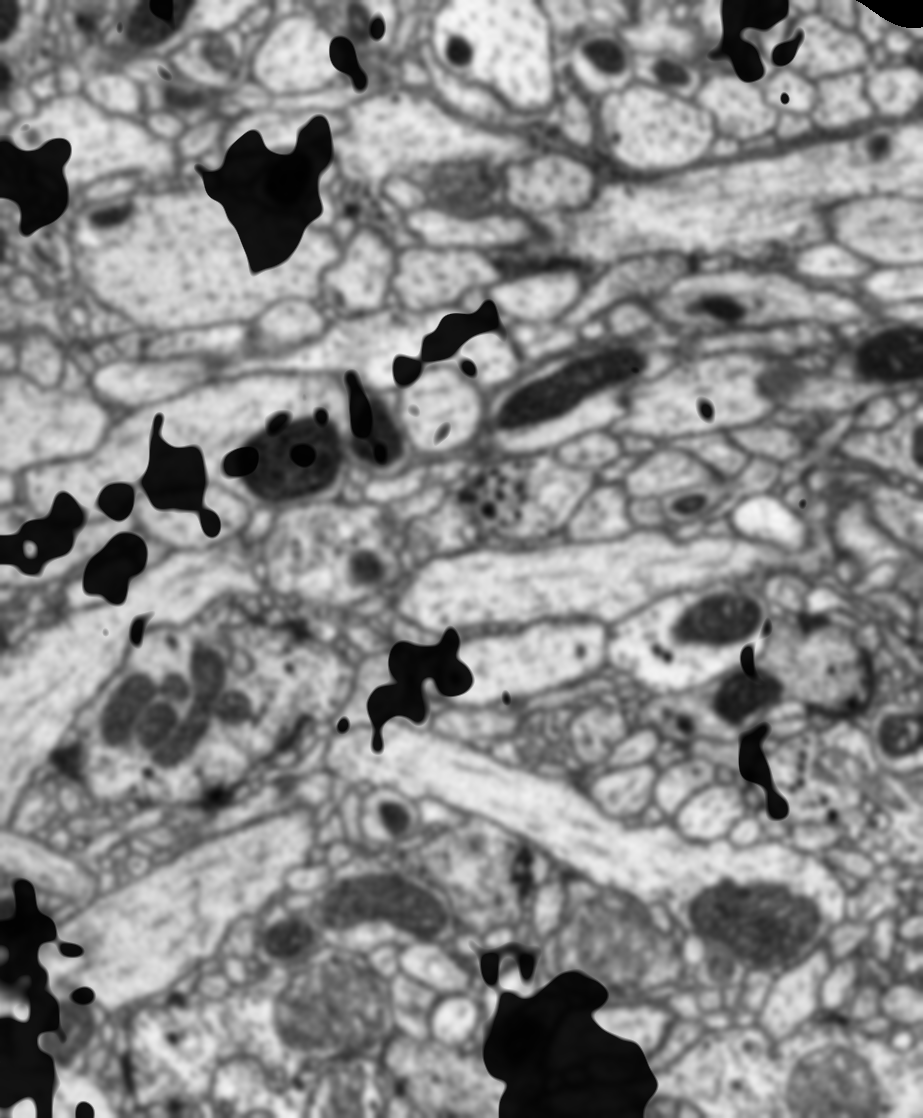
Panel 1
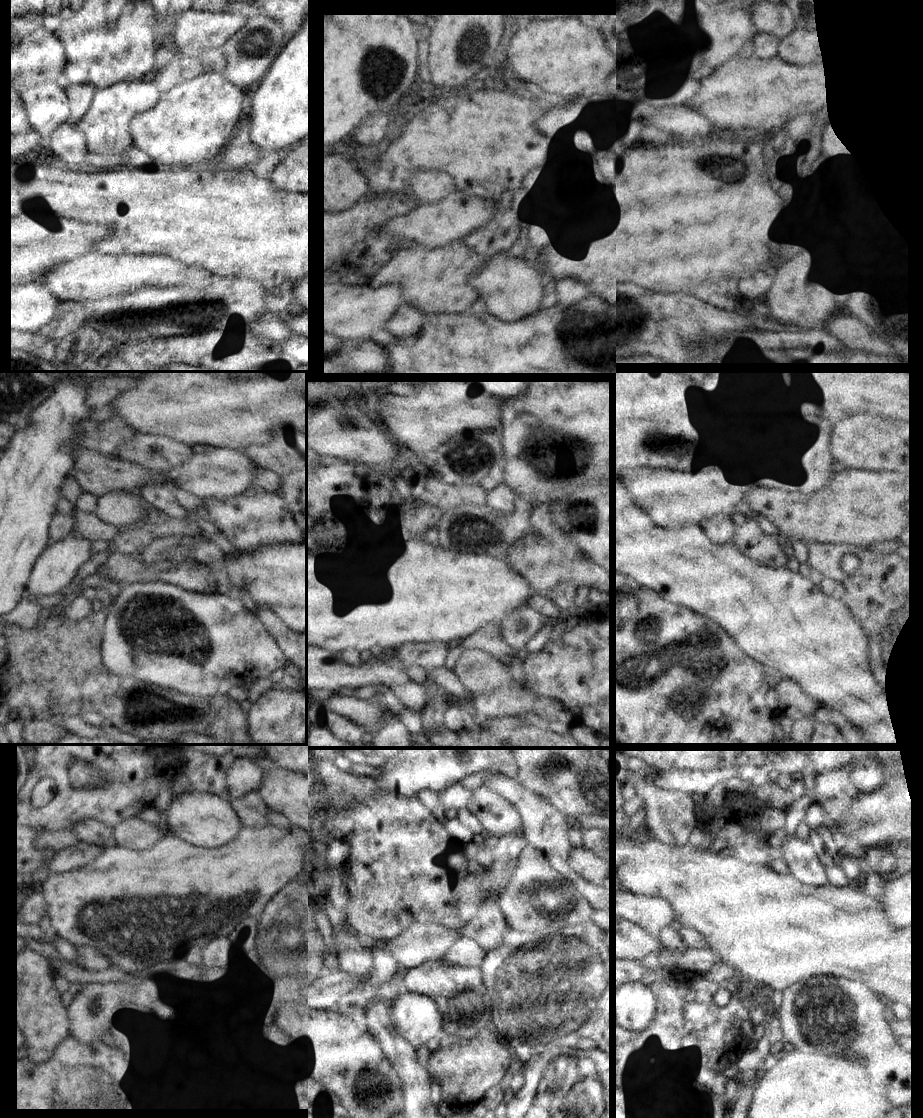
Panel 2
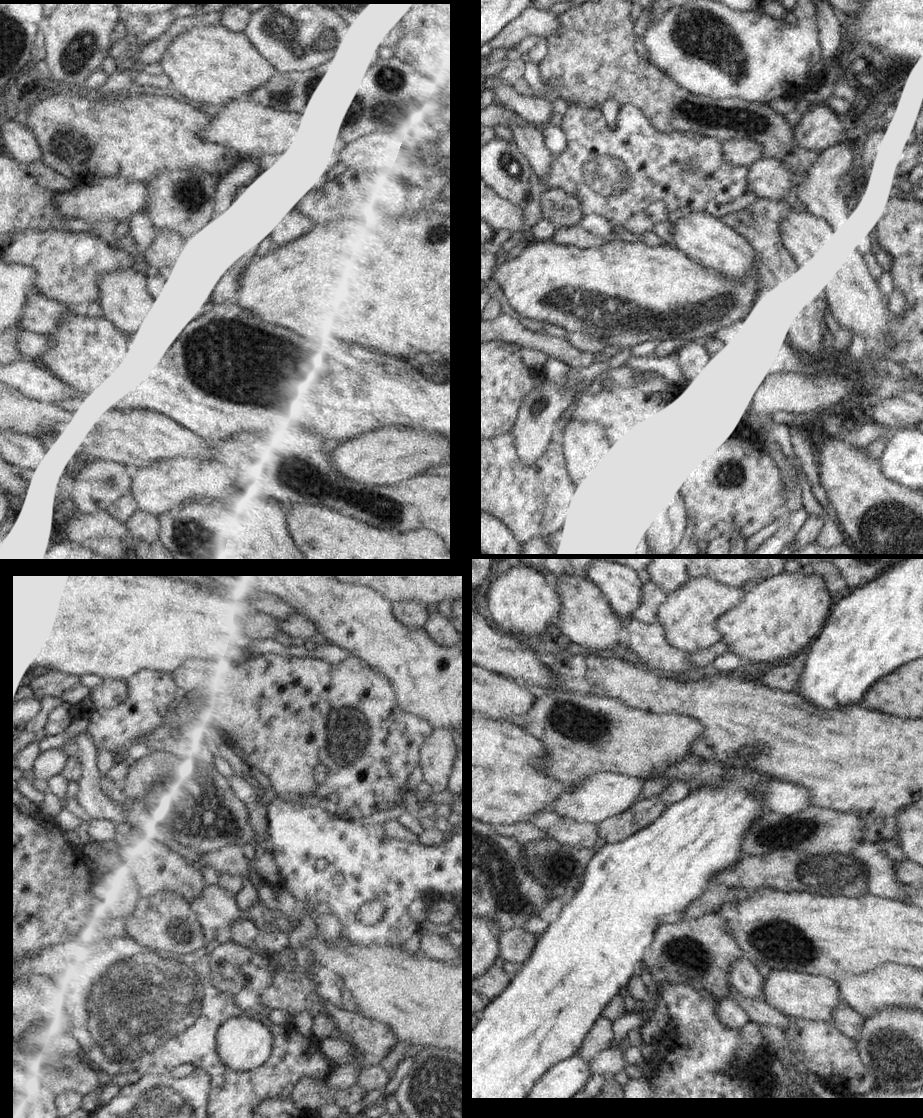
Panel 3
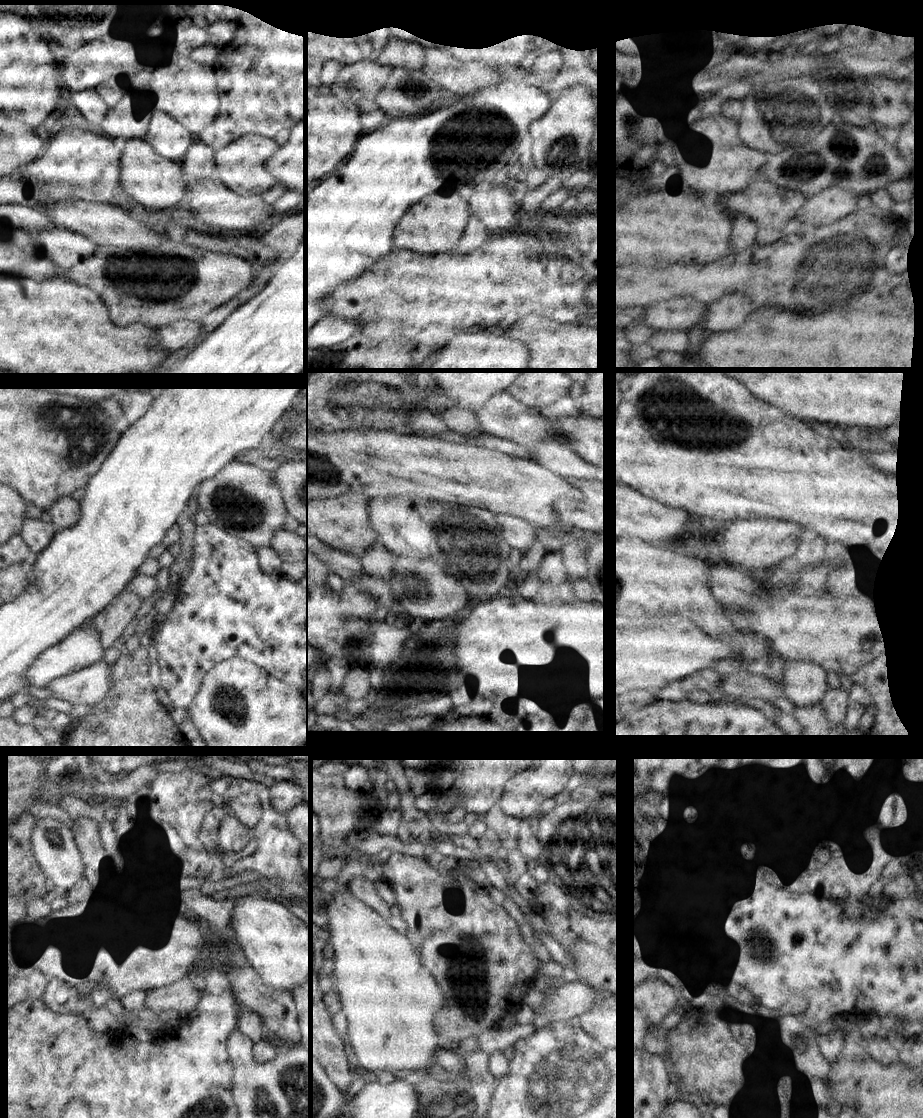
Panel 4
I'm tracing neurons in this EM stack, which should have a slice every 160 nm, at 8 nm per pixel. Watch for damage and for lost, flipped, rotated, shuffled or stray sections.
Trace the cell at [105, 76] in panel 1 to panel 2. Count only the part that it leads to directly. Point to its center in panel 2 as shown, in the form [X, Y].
[726, 27]

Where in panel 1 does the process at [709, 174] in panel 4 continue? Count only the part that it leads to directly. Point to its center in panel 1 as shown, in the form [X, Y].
[299, 56]

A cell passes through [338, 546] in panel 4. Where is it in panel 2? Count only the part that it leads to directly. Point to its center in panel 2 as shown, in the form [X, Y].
[223, 473]

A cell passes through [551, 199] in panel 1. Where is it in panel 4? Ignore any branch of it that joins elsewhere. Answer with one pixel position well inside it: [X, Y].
[433, 225]

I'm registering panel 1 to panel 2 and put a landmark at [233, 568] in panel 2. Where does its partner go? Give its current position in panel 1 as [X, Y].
[623, 568]

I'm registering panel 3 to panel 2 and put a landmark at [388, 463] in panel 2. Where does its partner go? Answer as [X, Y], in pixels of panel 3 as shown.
[1, 455]

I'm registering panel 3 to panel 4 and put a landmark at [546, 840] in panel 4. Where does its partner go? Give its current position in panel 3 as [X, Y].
[132, 782]

